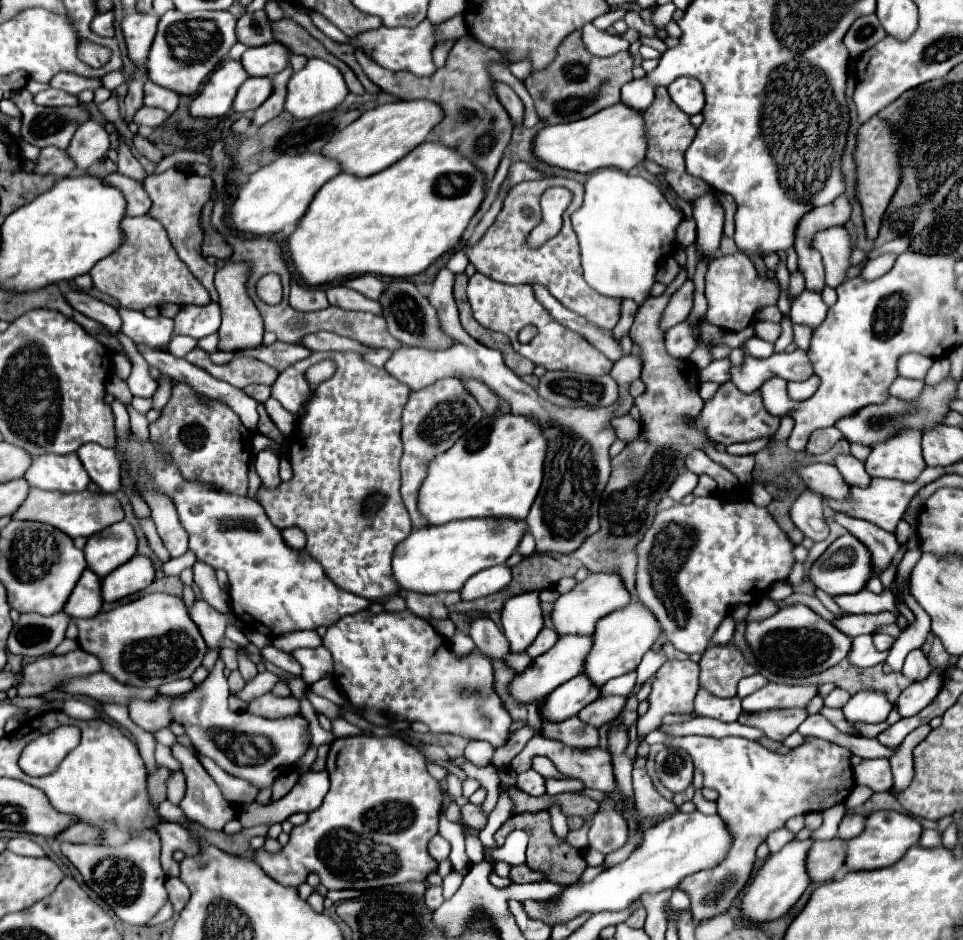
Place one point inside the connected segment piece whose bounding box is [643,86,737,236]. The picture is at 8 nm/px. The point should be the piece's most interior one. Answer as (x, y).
(669, 132)

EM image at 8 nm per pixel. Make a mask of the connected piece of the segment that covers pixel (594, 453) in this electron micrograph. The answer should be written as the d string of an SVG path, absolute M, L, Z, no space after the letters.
M441 268L431 292L429 302L437 310L437 318L441 330L453 338L453 344L443 350L431 348L417 348L417 346L401 346L393 352L387 360L385 370L407 384L411 390L421 390L441 378L463 378L463 380L481 380L487 384L501 400L511 406L513 414L533 416L545 438L549 440L545 466L543 466L543 484L541 492L537 494L531 512L527 516L527 526L537 542L537 552L561 552L571 554L581 546L585 536L591 536L599 528L597 508L601 502L601 492L609 480L611 466L609 466L609 446L613 444L615 430L609 424L611 416L629 414L631 406L635 404L633 396L629 394L629 384L639 378L641 372L641 358L639 356L623 356L611 368L610 375L619 384L619 402L609 408L571 408L571 406L557 406L549 400L543 400L533 386L523 382L515 372L511 372L505 362L501 360L501 352L491 350L477 340L473 340L459 322L457 304L453 300L453 272L449 268Z

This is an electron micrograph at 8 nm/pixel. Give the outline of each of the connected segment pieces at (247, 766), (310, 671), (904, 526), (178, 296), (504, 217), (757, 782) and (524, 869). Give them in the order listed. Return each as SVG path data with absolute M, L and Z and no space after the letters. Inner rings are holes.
M217 658L209 676L199 682L191 692L181 696L171 696L171 716L175 722L183 724L193 746L227 774L251 782L257 790L271 788L273 772L281 774L295 764L307 750L305 730L307 720L299 714L289 720L267 720L253 714L239 714L227 708L225 700L225 674L223 660Z
M319 646L319 648L297 648L291 654L301 664L301 676L307 685L311 685L333 672L333 658L323 646Z
M901 520L901 522L899 522L899 526L897 526L895 536L897 536L897 540L899 540L901 544L907 544L907 542L909 542L909 538L913 536L913 528L911 528L911 524L909 524L909 522L905 522L905 520Z
M139 216L139 218L123 218L121 220L121 232L123 242L121 246L99 260L91 268L93 286L109 294L111 298L119 300L123 308L129 310L143 310L147 306L159 306L163 302L173 304L207 304L209 292L201 286L201 282L189 272L187 264L183 264L173 250L165 228L153 220L151 216Z
M541 178L541 180L533 180L533 182L521 182L517 186L513 186L503 202L503 208L497 216L497 220L493 222L493 226L487 230L487 234L471 248L467 248L467 256L469 262L475 264L477 272L491 276L493 280L505 282L505 284L543 284L549 288L549 292L569 310L577 312L579 316L587 318L591 324L603 328L603 330L613 330L615 324L619 322L621 316L621 298L611 298L611 296L603 296L597 294L585 280L583 280L583 270L581 270L581 262L579 262L579 242L577 236L571 228L571 220L569 216L573 212L577 212L583 204L583 184L569 180L569 178ZM551 186L565 186L573 192L573 202L567 208L565 216L563 216L563 230L551 238L549 242L545 242L541 248L537 250L529 250L529 246L525 244L527 234L535 228L540 222L540 198L543 192ZM521 208L531 208L533 216L525 218L521 214Z
M655 730L645 738L645 742L665 742L667 746L687 750L695 768L699 768L705 776L703 786L713 788L719 794L717 814L723 818L727 828L735 830L735 842L731 844L723 862L719 862L715 868L691 874L679 884L679 888L691 896L691 912L697 922L723 914L733 904L749 880L755 862L755 850L769 832L783 828L793 816L823 812L835 804L843 804L845 796L849 796L855 786L851 750L815 736L807 736L805 742L793 748L789 754L775 754L763 748L759 742L739 736L667 738L663 732Z
M521 864L521 866L513 866L511 874L509 874L511 880L519 880L519 882L537 882L537 880L543 880L543 876L535 870L531 870L529 866Z

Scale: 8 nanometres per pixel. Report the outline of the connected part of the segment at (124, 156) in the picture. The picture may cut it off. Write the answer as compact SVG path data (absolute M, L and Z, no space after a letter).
M119 144L119 162L117 162L117 168L119 168L119 174L125 174L127 178L133 178L137 182L143 182L147 178L147 172L143 170L143 166L139 164L139 160L135 160L135 156L131 154L129 146L127 144Z

